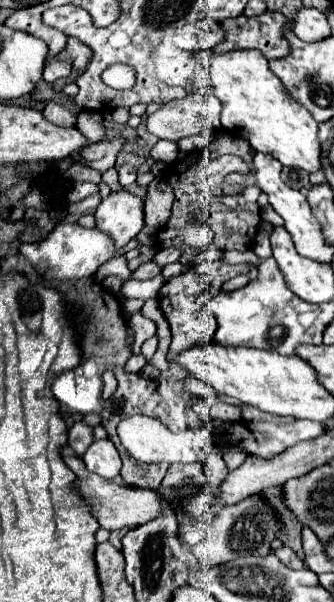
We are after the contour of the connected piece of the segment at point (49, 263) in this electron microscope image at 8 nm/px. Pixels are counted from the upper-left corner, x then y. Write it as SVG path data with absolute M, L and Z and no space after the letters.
M52 215L54 221L54 229L52 233L38 241L38 243L22 243L20 245L20 253L34 263L34 267L46 277L46 279L58 279L58 281L74 281L74 279L82 279L82 277L92 277L98 267L102 263L106 263L112 257L124 255L128 251L138 247L136 238L132 239L125 247L116 249L116 245L112 245L112 237L108 237L108 233L92 227L86 229L78 223L68 223L64 219L58 219L56 215Z

